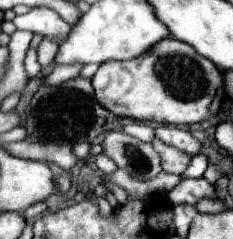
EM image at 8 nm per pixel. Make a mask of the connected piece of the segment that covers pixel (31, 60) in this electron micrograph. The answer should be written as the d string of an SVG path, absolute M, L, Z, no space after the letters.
M29 47L27 55L25 55L25 69L27 69L29 79L35 79L39 75L39 71L41 71L41 67L37 63L37 51L33 47Z

